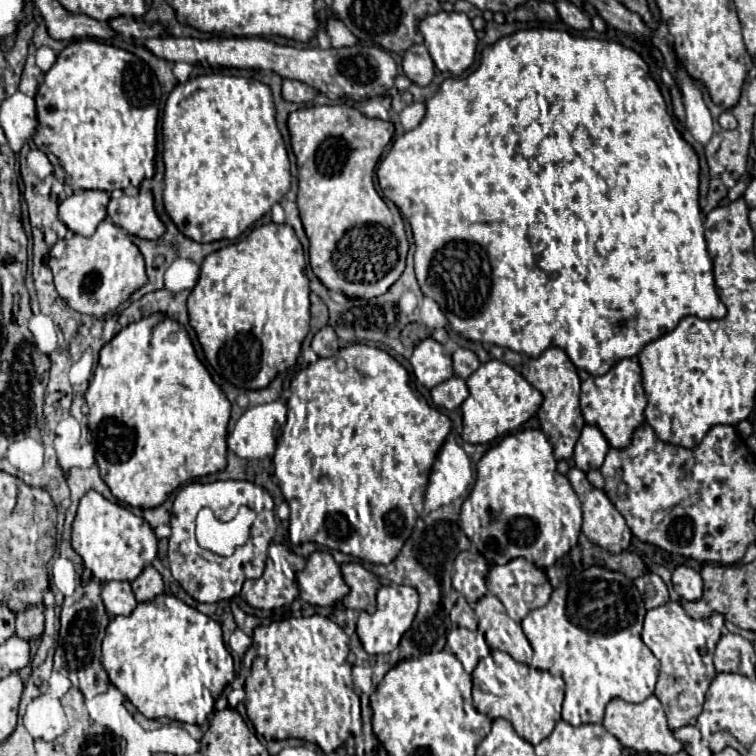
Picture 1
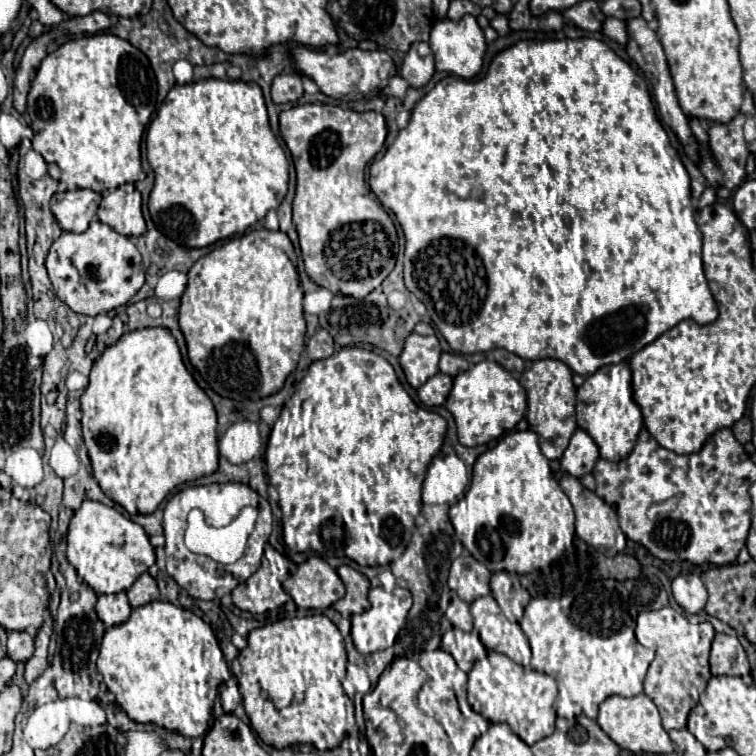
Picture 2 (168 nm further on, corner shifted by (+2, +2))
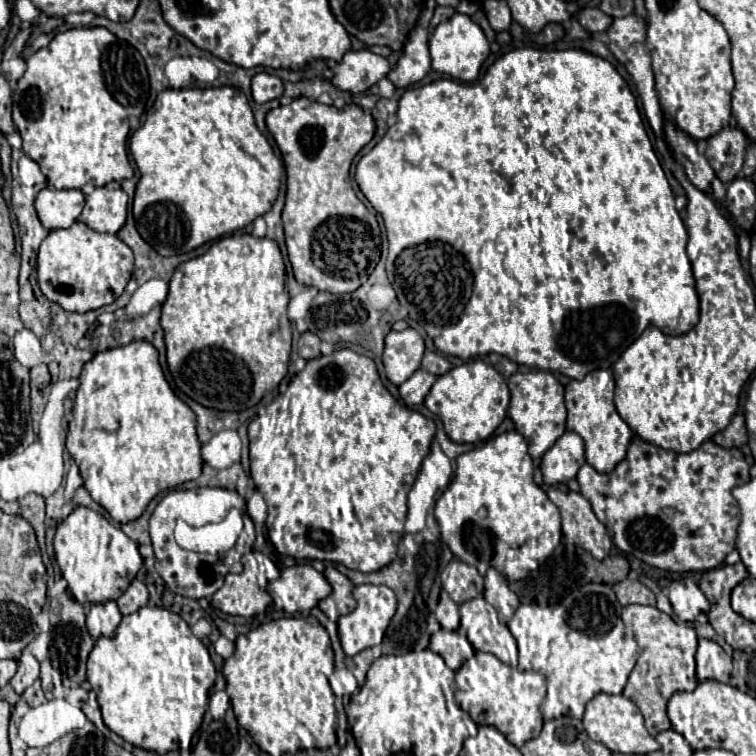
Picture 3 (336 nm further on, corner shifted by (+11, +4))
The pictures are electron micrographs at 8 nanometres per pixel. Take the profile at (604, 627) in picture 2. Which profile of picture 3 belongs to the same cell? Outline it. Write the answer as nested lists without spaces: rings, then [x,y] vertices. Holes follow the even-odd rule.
[[[588,583],[582,589],[576,591],[576,595],[564,599],[562,603],[540,606],[537,603],[522,604],[514,617],[508,623],[508,629],[512,631],[514,639],[518,641],[518,653],[520,653],[520,665],[522,671],[538,671],[546,677],[547,694],[544,705],[541,707],[544,720],[559,718],[565,715],[580,719],[584,715],[586,703],[596,693],[608,693],[608,695],[620,695],[630,671],[636,665],[638,653],[634,651],[634,657],[624,655],[624,623],[620,613],[616,609],[622,609],[616,605],[616,595],[610,585],[604,583]]]

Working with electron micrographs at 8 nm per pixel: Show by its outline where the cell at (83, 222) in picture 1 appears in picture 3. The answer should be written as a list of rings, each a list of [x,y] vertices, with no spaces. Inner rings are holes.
[[[46,187],[36,197],[36,211],[42,221],[42,225],[50,231],[54,229],[66,229],[72,227],[82,209],[84,209],[86,197],[78,189],[54,189]]]

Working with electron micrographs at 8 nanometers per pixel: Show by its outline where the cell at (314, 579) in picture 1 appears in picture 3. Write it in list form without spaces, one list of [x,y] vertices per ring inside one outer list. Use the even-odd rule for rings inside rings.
[[[298,563],[281,571],[278,579],[271,581],[267,591],[276,608],[288,614],[310,611],[332,593],[326,577],[310,563]]]

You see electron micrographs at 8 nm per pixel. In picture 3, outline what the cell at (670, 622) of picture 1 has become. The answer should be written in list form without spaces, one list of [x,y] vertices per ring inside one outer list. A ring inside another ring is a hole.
[[[646,605],[624,607],[622,621],[626,625],[626,635],[634,637],[640,647],[638,663],[628,677],[624,695],[640,707],[646,729],[650,731],[650,735],[656,737],[660,731],[672,727],[666,713],[668,699],[674,693],[688,693],[698,687],[696,659],[694,659],[698,647],[698,635],[694,627],[690,627],[688,623],[676,623],[670,615],[662,613],[660,609]]]

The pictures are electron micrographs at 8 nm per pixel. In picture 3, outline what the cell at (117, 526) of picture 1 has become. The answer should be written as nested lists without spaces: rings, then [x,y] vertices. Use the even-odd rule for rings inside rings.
[[[78,505],[58,525],[54,535],[54,551],[62,569],[62,577],[68,581],[68,591],[76,597],[76,601],[90,605],[118,599],[144,563],[136,541],[112,525],[102,513],[82,505]]]

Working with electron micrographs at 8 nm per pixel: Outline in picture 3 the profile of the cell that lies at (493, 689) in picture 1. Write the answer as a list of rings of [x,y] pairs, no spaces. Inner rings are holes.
[[[478,651],[456,671],[456,703],[468,711],[476,725],[492,725],[504,737],[522,747],[542,731],[540,705],[546,697],[546,679],[542,673],[518,671],[490,653]]]

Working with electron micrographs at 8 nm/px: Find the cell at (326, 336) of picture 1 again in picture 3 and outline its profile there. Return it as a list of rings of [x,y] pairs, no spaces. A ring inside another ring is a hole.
[[[304,333],[298,341],[298,351],[302,359],[314,359],[320,357],[320,339],[314,333]]]

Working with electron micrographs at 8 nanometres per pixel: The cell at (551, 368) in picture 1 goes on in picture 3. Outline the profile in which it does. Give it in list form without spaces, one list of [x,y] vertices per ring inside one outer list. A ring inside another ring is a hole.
[[[530,369],[526,373],[514,373],[508,379],[512,393],[508,415],[516,425],[516,431],[528,441],[528,451],[534,459],[540,459],[556,439],[566,431],[566,405],[564,405],[564,387],[550,371]]]

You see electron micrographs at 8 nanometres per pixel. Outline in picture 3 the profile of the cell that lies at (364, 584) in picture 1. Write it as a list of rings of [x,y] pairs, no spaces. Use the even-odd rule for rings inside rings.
[[[332,565],[326,567],[324,575],[326,575],[328,583],[332,585],[332,593],[324,601],[320,601],[318,607],[328,615],[330,621],[336,621],[338,617],[348,615],[348,613],[352,613],[352,609],[356,609],[356,599],[352,597],[354,583]]]

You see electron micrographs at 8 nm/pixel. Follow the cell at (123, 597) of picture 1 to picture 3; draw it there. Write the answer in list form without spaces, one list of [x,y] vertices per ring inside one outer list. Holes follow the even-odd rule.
[[[106,601],[106,603],[90,605],[86,615],[86,625],[94,639],[98,639],[100,635],[112,637],[112,633],[120,625],[120,619],[122,619],[122,613],[118,611],[116,601]]]

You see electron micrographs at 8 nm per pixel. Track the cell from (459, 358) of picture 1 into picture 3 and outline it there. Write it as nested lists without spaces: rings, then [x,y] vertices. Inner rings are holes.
[[[426,351],[424,353],[424,359],[422,359],[422,369],[430,371],[432,375],[444,375],[452,369],[450,361],[442,355],[442,353],[434,353],[434,351]]]

